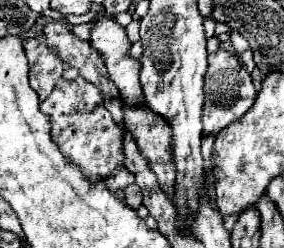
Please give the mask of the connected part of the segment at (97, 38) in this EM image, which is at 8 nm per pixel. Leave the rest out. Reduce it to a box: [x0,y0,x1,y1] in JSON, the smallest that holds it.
[88,16,144,106]

